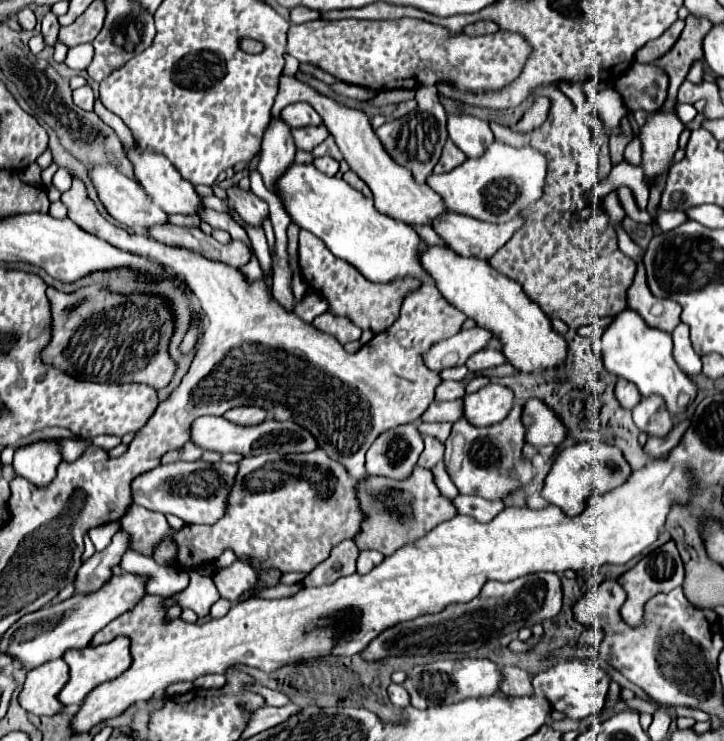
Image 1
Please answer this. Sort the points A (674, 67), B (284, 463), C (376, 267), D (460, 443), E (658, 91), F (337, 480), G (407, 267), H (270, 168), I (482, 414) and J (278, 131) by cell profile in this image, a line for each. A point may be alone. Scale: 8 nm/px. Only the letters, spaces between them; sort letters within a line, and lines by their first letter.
A
B F
C G
D
E
H J
I

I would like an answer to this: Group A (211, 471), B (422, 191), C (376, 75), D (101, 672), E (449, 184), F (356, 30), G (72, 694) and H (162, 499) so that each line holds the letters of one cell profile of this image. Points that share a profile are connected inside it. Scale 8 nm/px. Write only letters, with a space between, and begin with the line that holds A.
A H
B
C F
D G
E

